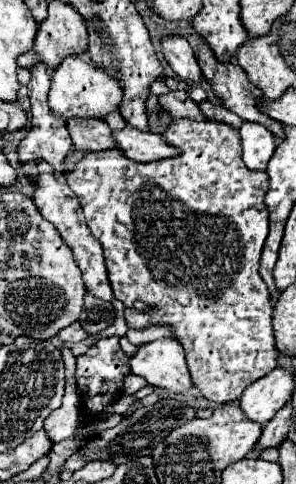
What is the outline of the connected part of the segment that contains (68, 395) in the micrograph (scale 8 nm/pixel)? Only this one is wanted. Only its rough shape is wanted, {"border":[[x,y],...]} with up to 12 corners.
{"border":[[62,349],[66,365],[64,403],[44,423],[52,443],[68,439],[80,425],[76,357]]}

